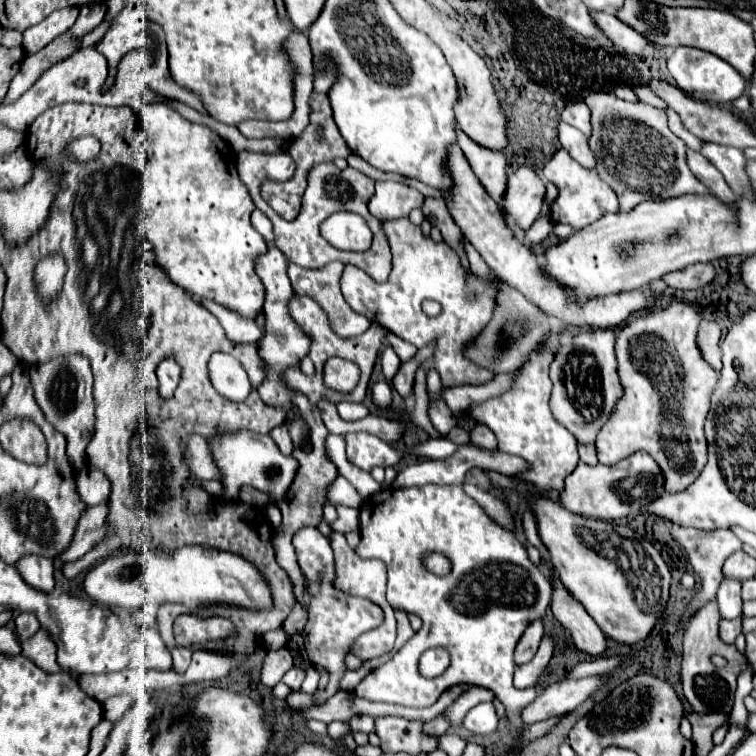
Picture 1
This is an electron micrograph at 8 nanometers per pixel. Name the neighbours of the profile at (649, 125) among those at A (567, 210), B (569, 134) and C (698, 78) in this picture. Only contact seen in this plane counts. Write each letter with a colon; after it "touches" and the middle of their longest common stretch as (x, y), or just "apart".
A: touches (608, 186)
B: touches (592, 152)
C: apart

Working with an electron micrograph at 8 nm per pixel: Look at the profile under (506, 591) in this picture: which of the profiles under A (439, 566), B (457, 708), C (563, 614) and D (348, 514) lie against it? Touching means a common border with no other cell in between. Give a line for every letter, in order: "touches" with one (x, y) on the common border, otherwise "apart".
A: touches (431, 570)
B: touches (486, 688)
C: touches (551, 596)
D: touches (358, 519)

